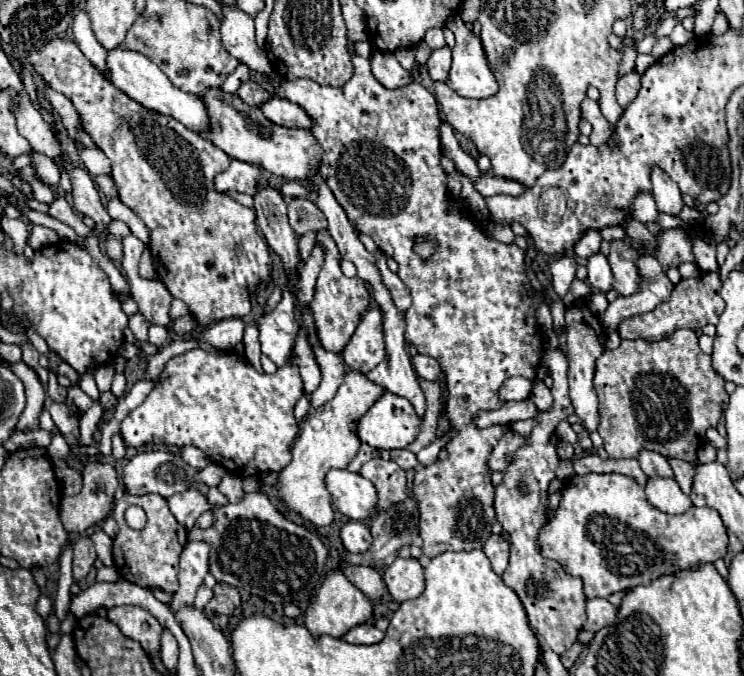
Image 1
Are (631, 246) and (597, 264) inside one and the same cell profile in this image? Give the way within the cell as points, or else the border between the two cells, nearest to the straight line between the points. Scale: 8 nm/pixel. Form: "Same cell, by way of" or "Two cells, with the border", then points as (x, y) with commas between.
Two cells, with the border (607, 256), (608, 263), (612, 268), (612, 275), (614, 276), (614, 282), (612, 285), (613, 288)

